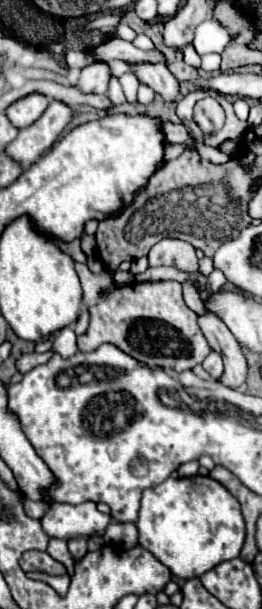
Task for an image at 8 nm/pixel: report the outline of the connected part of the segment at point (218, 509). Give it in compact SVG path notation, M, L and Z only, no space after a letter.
M204 475L188 479L170 477L164 483L146 489L142 493L136 527L140 533L140 545L178 579L202 577L218 563L238 557L246 535L238 501L224 485Z

